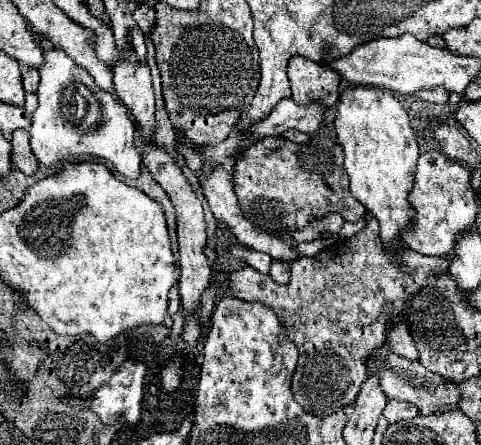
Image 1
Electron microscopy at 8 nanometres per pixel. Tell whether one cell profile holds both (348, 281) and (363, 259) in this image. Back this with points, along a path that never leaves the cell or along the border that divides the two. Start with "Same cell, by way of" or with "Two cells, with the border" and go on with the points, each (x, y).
Same cell, by way of (349, 268)

